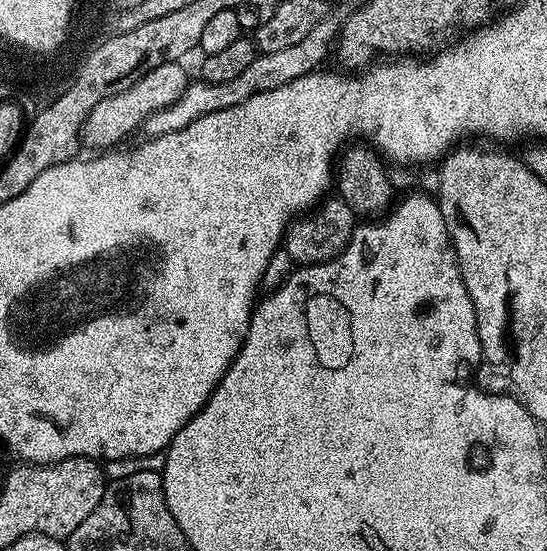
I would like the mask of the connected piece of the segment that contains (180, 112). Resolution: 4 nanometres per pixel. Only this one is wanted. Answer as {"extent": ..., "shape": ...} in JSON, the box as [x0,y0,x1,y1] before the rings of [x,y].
{"extent":[142,17,337,137],"shape":[[[328,17],[324,23],[317,25],[317,29],[313,29],[309,33],[309,37],[305,37],[305,41],[297,41],[297,45],[293,45],[289,49],[281,49],[281,53],[260,54],[253,61],[253,65],[249,65],[249,69],[245,69],[245,73],[241,73],[241,77],[233,77],[233,81],[225,81],[221,85],[202,81],[188,82],[185,93],[181,93],[181,97],[177,97],[177,101],[173,101],[173,105],[149,116],[143,123],[142,130],[148,131],[146,134],[154,137],[185,129],[185,125],[197,121],[197,117],[217,113],[221,109],[229,109],[233,105],[245,101],[251,95],[256,95],[258,91],[277,89],[277,85],[285,85],[297,77],[308,75],[310,71],[318,71],[324,66],[323,58],[326,55],[328,58],[329,52],[334,48],[336,42],[337,23],[334,23],[334,18]]]}

